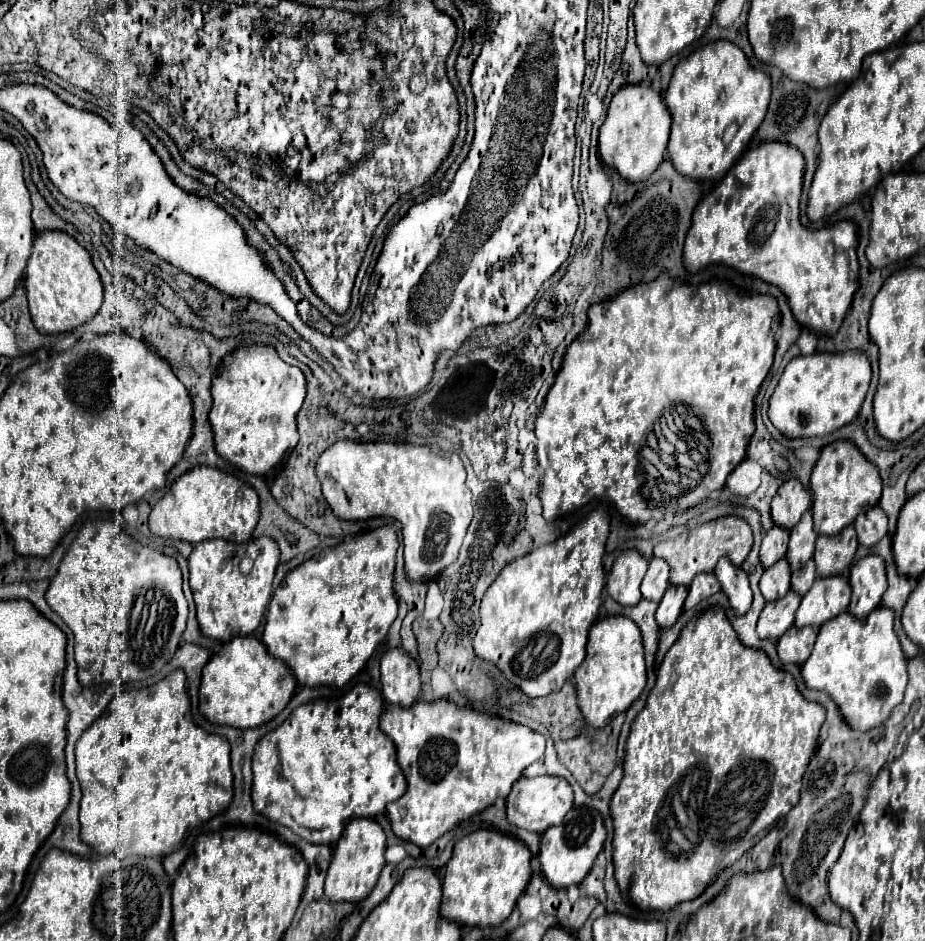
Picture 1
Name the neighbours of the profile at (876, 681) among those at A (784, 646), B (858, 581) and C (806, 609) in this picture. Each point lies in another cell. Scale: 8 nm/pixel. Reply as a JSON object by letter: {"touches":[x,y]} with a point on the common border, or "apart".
{"A":{"touches":[812,649]},"B":{"touches":[864,617]},"C":{"touches":[832,617]}}

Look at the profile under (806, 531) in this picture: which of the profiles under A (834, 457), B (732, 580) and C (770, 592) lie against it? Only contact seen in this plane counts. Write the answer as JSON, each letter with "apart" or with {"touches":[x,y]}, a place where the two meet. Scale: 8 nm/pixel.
{"A":{"touches":[812,522]},"B":"apart","C":{"touches":[788,564]}}

